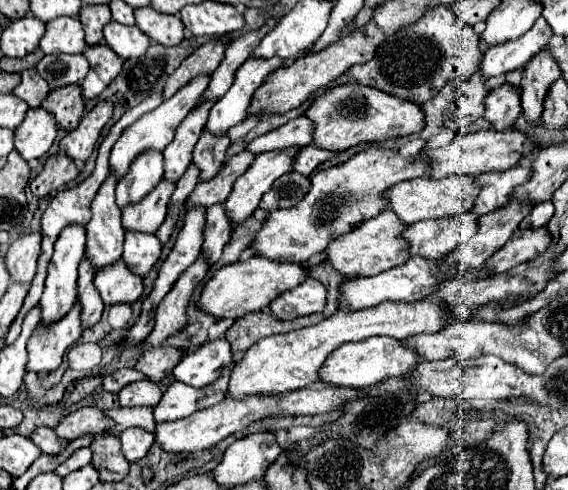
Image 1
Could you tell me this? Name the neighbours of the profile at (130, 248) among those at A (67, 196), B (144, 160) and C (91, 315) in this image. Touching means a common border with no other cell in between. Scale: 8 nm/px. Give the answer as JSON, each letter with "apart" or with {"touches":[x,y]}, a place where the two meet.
{"A":"apart","B":"apart","C":"apart"}

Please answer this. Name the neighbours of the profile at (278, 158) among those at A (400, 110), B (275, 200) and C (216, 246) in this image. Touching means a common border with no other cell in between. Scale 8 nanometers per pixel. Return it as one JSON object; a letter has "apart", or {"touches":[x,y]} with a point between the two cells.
{"A":{"touches":[293,159]},"B":{"touches":[271,186]},"C":{"touches":[226,216]}}

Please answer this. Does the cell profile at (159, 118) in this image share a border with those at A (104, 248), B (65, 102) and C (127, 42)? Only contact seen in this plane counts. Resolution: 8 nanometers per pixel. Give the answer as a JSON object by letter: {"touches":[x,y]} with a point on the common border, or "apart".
{"A":{"touches":[114,176]},"B":"apart","C":"apart"}

